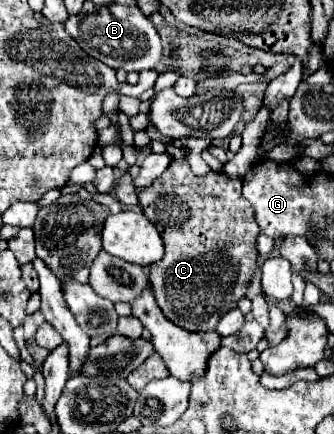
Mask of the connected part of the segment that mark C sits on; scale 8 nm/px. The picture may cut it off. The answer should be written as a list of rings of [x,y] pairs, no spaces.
[[[174,158],[160,178],[156,178],[150,186],[138,190],[138,200],[146,218],[158,228],[166,248],[162,260],[150,266],[150,284],[158,306],[170,322],[184,330],[216,330],[218,320],[228,310],[236,308],[238,300],[248,292],[252,274],[258,268],[256,238],[260,230],[256,226],[250,202],[242,196],[242,180],[228,178],[224,172],[208,172],[206,176],[196,176],[188,166],[188,158]]]

